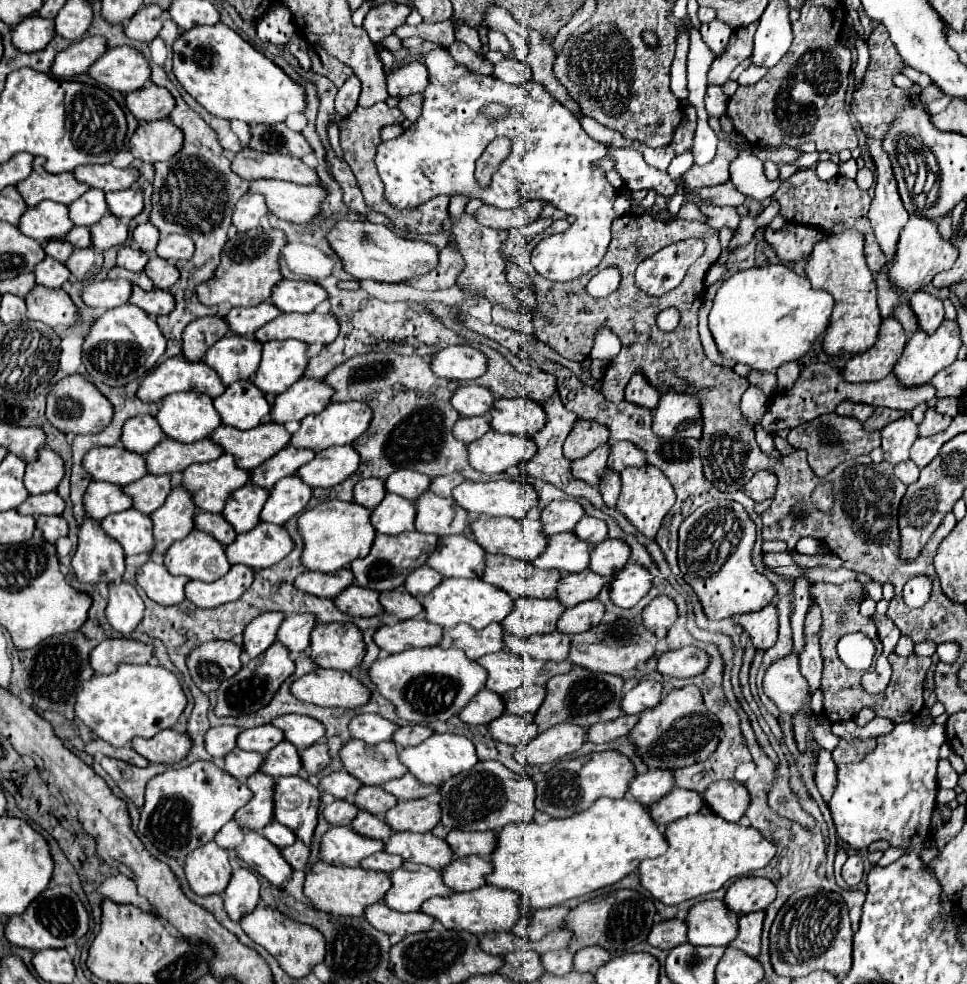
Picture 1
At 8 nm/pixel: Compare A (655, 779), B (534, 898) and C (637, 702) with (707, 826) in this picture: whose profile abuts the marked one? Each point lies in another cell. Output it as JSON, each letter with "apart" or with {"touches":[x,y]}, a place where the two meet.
{"A":"apart","B":{"touches":[644,859]},"C":"apart"}

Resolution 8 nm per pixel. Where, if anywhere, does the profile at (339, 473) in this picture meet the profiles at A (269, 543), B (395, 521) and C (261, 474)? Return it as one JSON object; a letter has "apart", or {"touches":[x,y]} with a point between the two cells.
{"A":"apart","B":"apart","C":{"touches":[304,463]}}

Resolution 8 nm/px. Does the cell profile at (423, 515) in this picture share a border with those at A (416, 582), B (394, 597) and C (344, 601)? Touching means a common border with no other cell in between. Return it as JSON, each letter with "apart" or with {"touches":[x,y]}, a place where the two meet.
{"A":"apart","B":"apart","C":"apart"}

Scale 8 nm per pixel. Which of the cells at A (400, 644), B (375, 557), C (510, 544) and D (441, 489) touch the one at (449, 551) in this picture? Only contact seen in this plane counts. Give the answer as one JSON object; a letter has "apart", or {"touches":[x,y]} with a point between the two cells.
{"A":"apart","B":{"touches":[432,551]},"C":{"touches":[479,544]},"D":"apart"}

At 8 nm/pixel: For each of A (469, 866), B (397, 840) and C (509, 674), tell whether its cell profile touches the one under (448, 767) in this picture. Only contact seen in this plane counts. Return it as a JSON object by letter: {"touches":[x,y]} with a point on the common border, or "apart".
{"A":"apart","B":"apart","C":"apart"}

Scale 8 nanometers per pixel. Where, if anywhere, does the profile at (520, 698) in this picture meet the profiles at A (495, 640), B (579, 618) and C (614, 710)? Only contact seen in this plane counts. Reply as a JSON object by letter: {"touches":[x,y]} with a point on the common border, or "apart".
{"A":"apart","B":"apart","C":{"touches":[542,701]}}

